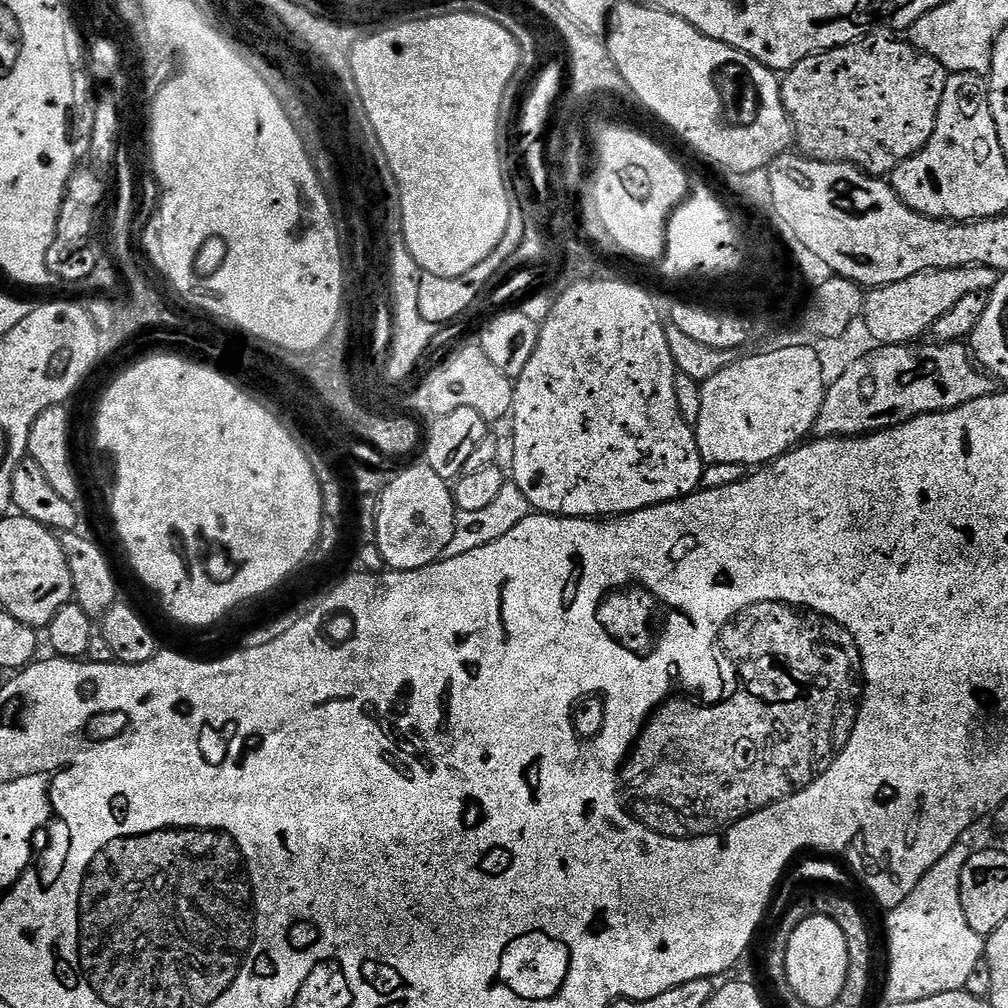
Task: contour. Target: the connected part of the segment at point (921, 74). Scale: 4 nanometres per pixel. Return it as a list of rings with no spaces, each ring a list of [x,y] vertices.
[[[873,30],[868,35],[863,36],[861,40],[855,40],[849,44],[840,44],[836,48],[831,48],[825,52],[815,52],[810,58],[798,62],[788,72],[783,73],[780,93],[786,114],[792,120],[794,129],[794,140],[798,145],[799,151],[803,155],[810,157],[812,160],[824,160],[827,164],[853,164],[861,172],[868,173],[869,176],[884,178],[891,174],[892,171],[906,158],[918,154],[926,142],[930,142],[930,134],[934,134],[934,126],[938,122],[938,106],[942,106],[942,94],[946,90],[946,82],[950,73],[930,54],[922,54],[907,39],[899,40],[897,33],[892,30]]]

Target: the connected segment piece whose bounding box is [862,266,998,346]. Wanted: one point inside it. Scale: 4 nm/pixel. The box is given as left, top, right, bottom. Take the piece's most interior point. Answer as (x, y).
(898, 313)

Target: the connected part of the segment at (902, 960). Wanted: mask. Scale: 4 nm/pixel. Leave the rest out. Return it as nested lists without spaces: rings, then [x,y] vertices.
[[[968,842],[955,844],[910,890],[906,902],[891,909],[888,916],[888,985],[884,996],[890,1003],[903,1006],[906,1002],[918,1002],[922,998],[934,998],[938,994],[963,992],[974,966],[984,959],[985,937],[974,934],[974,929],[966,923],[966,914],[962,910],[962,866],[972,857],[973,845]]]

